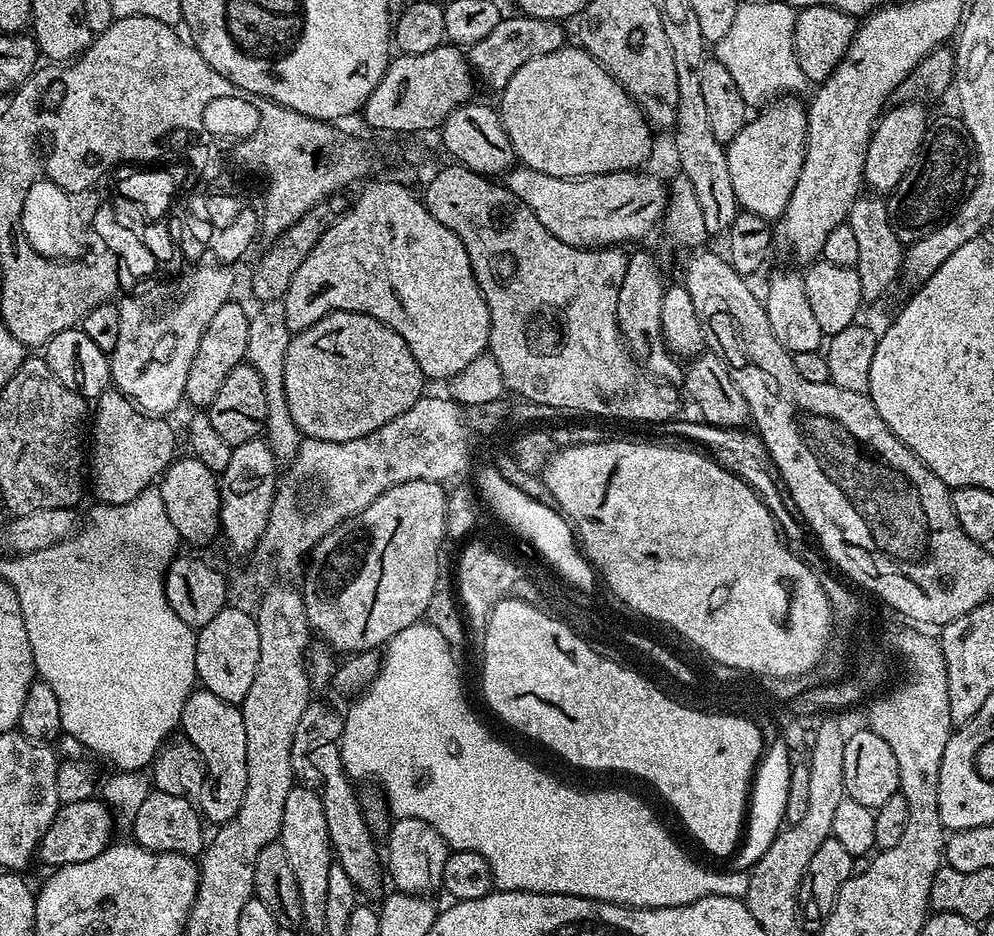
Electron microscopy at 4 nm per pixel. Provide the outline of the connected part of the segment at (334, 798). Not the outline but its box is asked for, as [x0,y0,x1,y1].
[315,743,386,897]

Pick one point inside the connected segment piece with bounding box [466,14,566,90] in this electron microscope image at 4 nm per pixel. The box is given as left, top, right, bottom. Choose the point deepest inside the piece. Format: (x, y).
(516, 39)

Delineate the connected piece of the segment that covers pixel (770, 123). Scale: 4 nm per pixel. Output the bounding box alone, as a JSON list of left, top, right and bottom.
[727,98,808,222]

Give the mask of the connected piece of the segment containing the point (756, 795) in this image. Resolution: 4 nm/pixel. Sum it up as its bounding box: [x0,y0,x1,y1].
[730,736,790,871]

